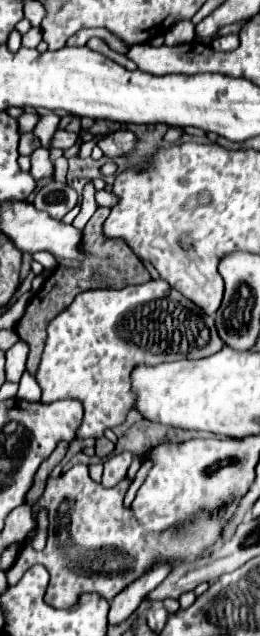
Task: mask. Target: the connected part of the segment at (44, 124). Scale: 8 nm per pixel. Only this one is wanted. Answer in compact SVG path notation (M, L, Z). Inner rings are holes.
M46 114L46 116L40 116L40 122L36 124L36 128L32 130L32 134L40 140L40 144L44 148L52 148L52 138L54 138L54 132L56 132L56 126L58 126L60 118L56 114Z

